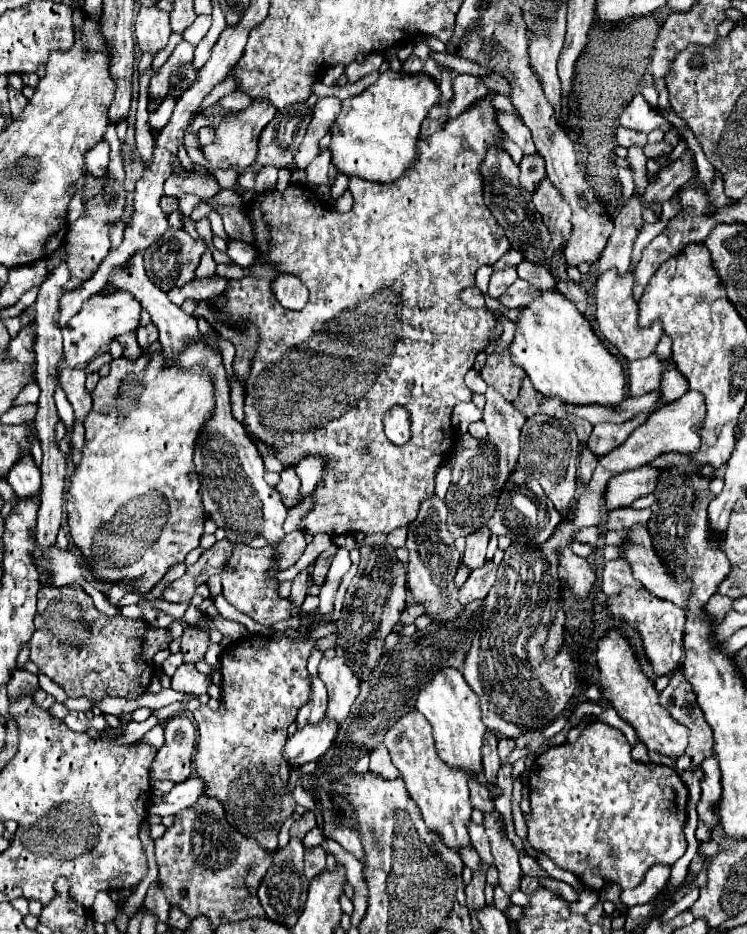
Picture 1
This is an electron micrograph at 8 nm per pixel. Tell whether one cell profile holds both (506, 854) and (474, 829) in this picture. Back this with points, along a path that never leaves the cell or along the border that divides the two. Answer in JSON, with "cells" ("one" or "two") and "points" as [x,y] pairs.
{"cells":"two","points":[[482,824],[485,827],[486,835],[488,841],[490,842],[491,854],[494,858],[494,865],[488,867]]}

